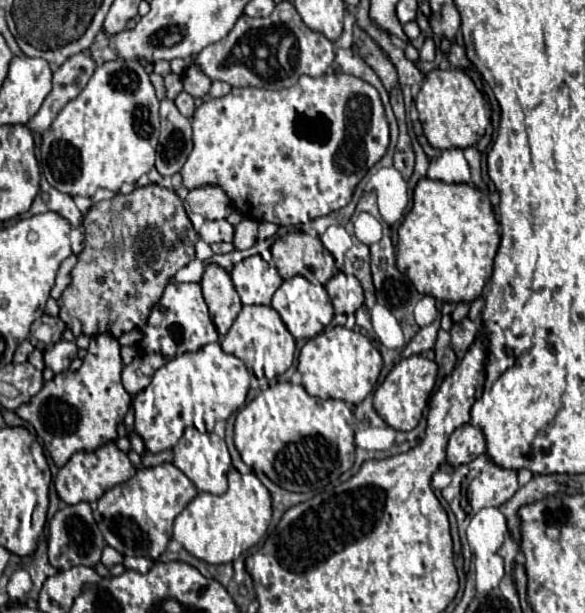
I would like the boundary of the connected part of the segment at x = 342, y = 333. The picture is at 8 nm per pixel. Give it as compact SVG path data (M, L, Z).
M329 327L305 343L299 353L297 369L303 375L303 387L309 395L321 399L341 399L357 405L377 385L381 367L379 349L365 335L347 327Z

